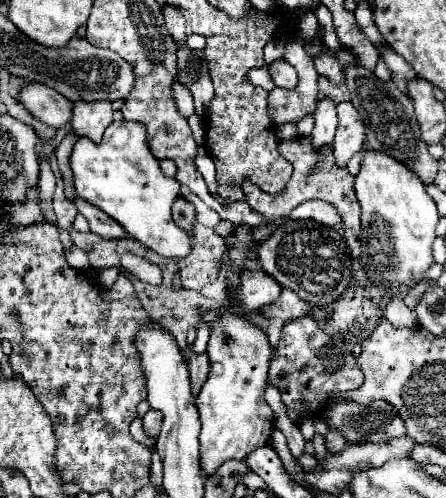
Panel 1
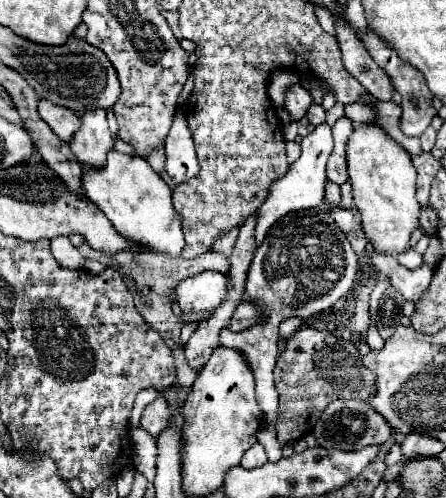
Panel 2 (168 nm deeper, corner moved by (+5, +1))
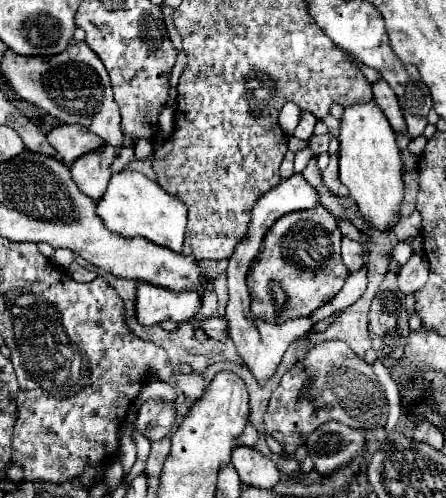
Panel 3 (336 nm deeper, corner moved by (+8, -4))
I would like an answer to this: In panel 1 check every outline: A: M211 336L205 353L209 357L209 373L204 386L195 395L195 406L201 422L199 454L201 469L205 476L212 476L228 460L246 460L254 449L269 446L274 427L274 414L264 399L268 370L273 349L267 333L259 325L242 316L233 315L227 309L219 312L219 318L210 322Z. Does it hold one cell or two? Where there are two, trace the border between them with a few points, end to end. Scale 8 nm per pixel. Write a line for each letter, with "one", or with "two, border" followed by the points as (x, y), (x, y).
A: one

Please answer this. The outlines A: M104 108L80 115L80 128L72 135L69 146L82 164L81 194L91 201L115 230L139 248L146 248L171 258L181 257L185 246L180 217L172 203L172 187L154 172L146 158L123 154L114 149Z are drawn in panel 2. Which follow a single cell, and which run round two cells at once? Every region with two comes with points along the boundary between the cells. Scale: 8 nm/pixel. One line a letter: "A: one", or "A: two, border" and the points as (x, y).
A: two, border (113, 149), (111, 148), (107, 152), (102, 165), (82, 166)

